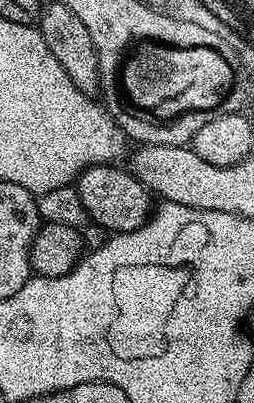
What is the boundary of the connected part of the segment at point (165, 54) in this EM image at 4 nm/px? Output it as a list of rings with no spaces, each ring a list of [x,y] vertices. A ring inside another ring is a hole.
[[[134,36],[122,44],[122,54],[112,72],[112,90],[116,96],[116,108],[120,116],[132,116],[138,128],[172,128],[186,116],[206,114],[208,120],[226,114],[226,106],[232,106],[232,96],[226,89],[234,82],[236,71],[235,47],[225,37],[219,42],[172,42],[158,36]]]

